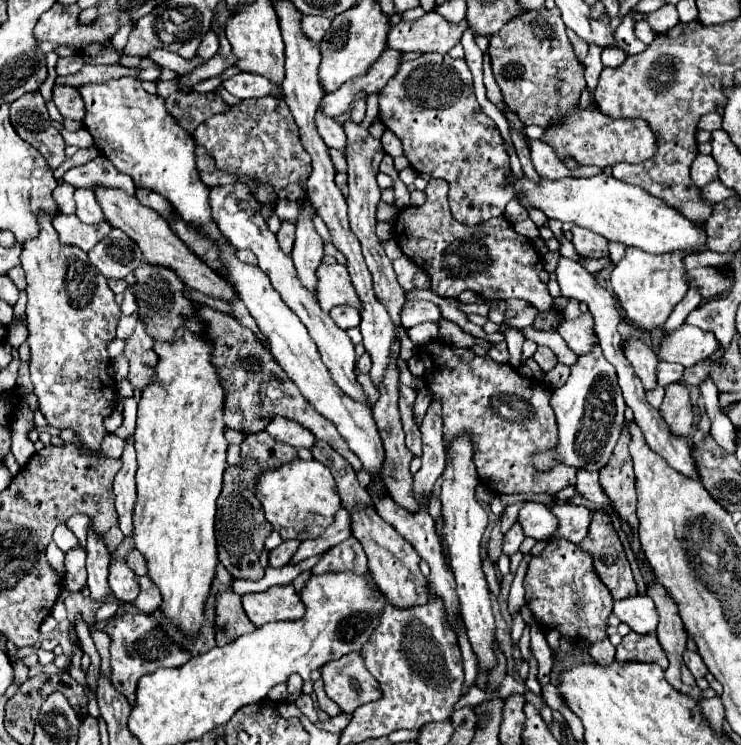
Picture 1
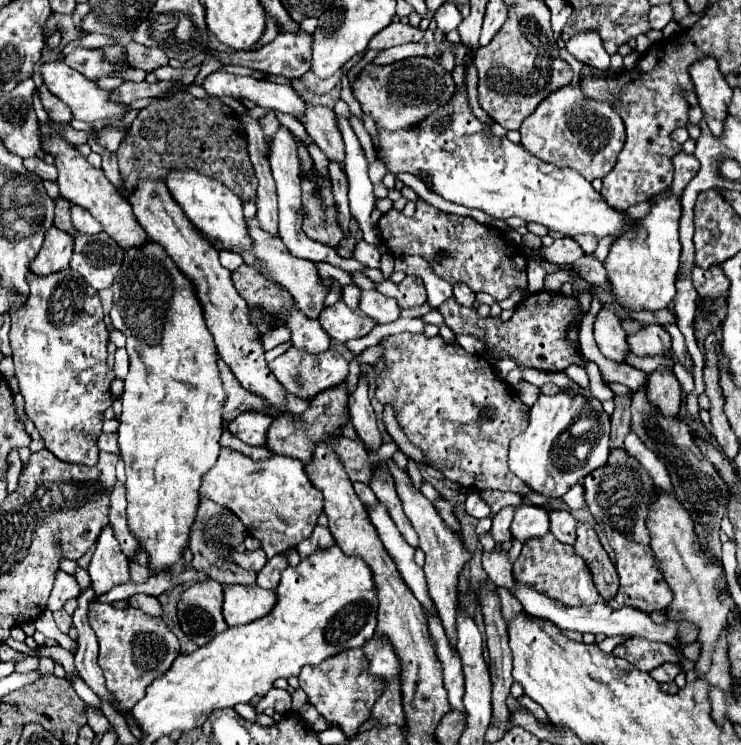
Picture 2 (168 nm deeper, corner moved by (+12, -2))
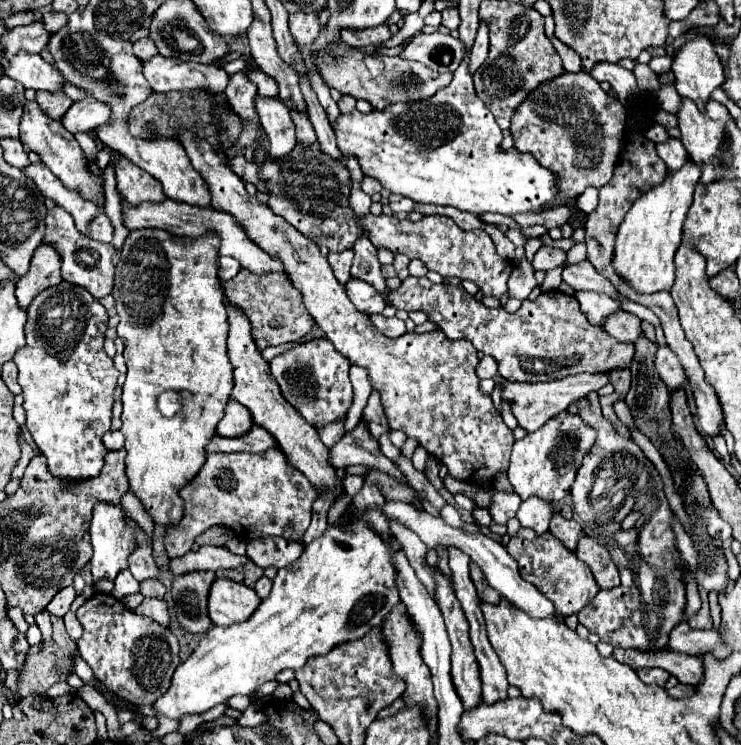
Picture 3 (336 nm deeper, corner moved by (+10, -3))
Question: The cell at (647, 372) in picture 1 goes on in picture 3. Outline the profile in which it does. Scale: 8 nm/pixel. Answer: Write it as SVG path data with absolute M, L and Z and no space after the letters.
M576 292L574 296L578 298L580 308L582 308L582 312L586 314L586 318L590 320L590 324L600 326L600 328L604 326L604 320L606 320L610 314L614 314L614 312L620 310L618 302L612 300L612 298L606 296L606 294L596 294L596 292Z

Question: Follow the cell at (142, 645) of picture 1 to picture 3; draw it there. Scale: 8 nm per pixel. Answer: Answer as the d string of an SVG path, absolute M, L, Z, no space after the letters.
M104 592L88 598L78 608L76 618L84 626L82 638L76 642L80 656L94 670L94 676L116 696L132 704L152 704L170 688L170 678L180 658L178 638L166 626L128 610L120 600Z

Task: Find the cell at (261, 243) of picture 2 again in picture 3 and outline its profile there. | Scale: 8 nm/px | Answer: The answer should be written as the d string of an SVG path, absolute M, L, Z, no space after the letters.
M164 200L162 204L142 204L142 206L130 206L128 202L124 202L122 204L122 220L128 230L162 228L162 230L166 230L174 236L182 236L182 238L202 238L202 236L214 232L220 238L220 248L218 248L220 256L236 258L242 268L246 268L252 274L258 274L258 276L270 274L270 272L278 272L278 274L286 276L282 260L278 256L268 254L254 240L250 240L246 230L228 212L218 212L214 208L194 208L190 204L178 204L174 200Z

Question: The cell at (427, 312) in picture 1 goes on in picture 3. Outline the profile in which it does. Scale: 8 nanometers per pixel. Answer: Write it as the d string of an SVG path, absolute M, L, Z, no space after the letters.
M364 280L346 282L346 292L350 302L364 314L378 314L386 308L386 300L382 298L382 294Z

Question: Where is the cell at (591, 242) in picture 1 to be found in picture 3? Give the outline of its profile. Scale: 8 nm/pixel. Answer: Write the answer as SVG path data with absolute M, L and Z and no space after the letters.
M542 246L536 256L534 256L534 270L552 270L552 268L558 268L566 262L566 252L560 250L560 248L550 248L550 246Z

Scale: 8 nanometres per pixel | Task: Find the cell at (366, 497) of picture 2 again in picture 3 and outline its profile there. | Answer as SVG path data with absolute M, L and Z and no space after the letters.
M346 476L344 478L344 488L350 496L356 496L358 490L362 490L362 484L364 484L364 478L362 476Z

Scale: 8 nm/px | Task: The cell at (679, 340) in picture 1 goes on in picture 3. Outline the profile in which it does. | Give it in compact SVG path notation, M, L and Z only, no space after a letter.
M624 310L610 316L610 320L606 320L606 324L604 324L604 330L612 338L616 338L616 340L620 340L624 344L626 342L634 344L640 336L644 336L644 332L640 330L640 318L630 314L630 312L624 312Z

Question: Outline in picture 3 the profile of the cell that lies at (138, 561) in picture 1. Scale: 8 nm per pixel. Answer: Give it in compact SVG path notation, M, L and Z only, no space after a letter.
M148 578L148 580L144 580L144 582L140 584L140 594L142 594L142 596L148 596L148 598L164 598L166 590L164 590L164 586L162 586L160 580Z

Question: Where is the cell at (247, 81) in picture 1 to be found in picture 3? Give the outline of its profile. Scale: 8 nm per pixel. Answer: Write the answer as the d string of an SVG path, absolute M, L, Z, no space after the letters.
M160 54L144 62L144 76L154 92L202 90L208 94L222 94L230 80L230 76L214 64L164 58Z

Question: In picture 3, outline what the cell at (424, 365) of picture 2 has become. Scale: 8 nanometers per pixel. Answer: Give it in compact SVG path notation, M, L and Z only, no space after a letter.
M182 132L180 142L192 166L202 174L206 184L210 184L210 192L214 194L214 208L230 212L240 224L246 224L246 232L250 232L250 238L256 240L260 248L266 248L266 252L280 256L280 260L286 264L286 276L290 278L294 286L300 288L310 316L318 322L326 338L352 364L358 364L368 370L368 380L372 388L378 390L382 396L382 406L384 406L390 428L402 430L408 438L414 438L428 454L432 454L436 460L440 460L448 468L448 474L452 478L484 484L484 482L492 482L498 472L506 472L514 436L512 436L512 430L504 424L500 412L494 408L492 398L480 390L480 378L476 374L478 356L470 340L450 340L440 330L426 332L426 334L406 332L398 338L382 336L376 328L372 328L370 318L364 312L358 312L354 304L348 300L344 284L336 280L328 260L320 254L318 246L312 240L308 240L302 232L294 230L286 220L282 220L282 216L276 216L270 208L266 208L266 204L260 204L256 196L250 196L244 190L244 182L238 176L234 176L234 172L218 160L216 152L206 140L200 140L192 132Z

